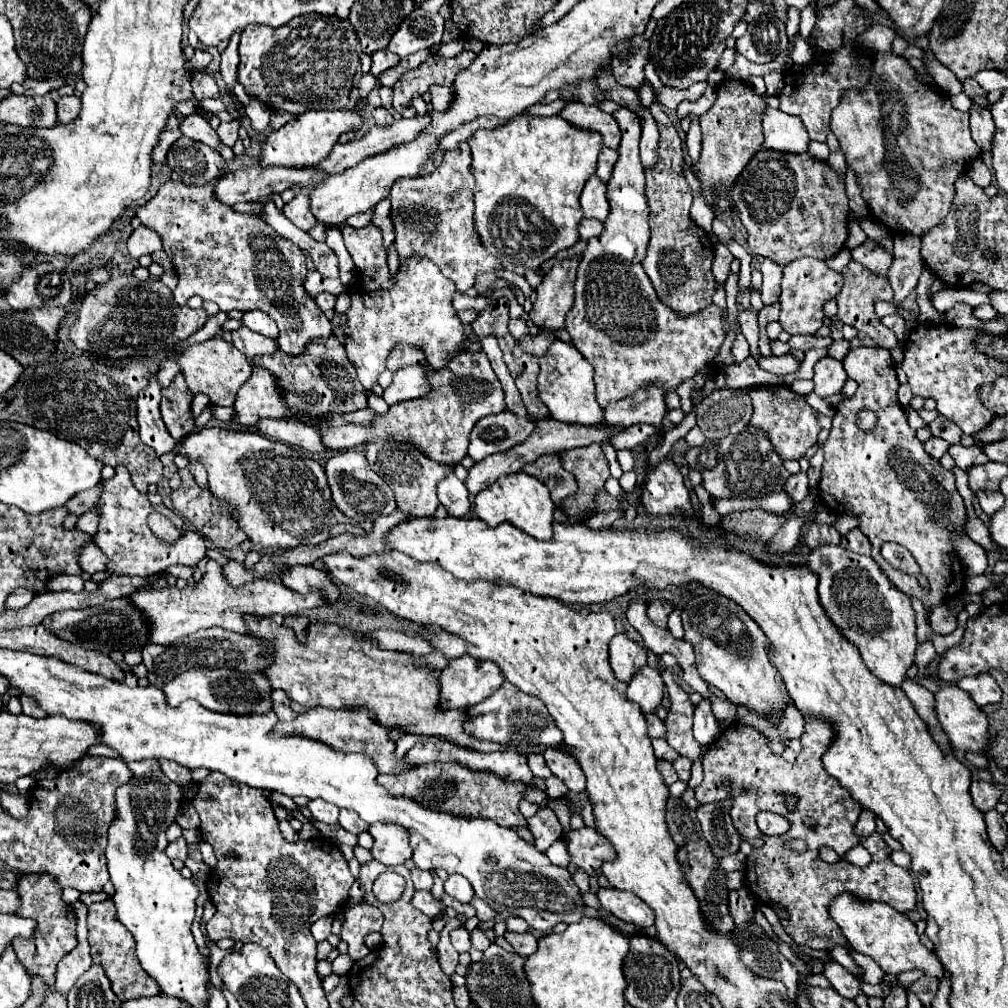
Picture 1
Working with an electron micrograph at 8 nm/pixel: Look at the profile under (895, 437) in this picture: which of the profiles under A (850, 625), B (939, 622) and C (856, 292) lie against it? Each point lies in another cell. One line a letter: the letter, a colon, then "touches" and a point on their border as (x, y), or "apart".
A: touches (888, 578)
B: touches (933, 608)
C: touches (880, 346)

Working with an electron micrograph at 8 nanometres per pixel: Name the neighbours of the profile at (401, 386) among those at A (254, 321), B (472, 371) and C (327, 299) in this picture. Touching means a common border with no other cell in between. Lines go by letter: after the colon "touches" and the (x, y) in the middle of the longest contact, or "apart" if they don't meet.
A: apart
B: touches (417, 397)
C: apart

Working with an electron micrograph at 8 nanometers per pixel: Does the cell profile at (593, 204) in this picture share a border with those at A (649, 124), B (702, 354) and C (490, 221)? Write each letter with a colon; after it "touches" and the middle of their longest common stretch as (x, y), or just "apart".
A: apart
B: touches (608, 202)
C: touches (581, 193)

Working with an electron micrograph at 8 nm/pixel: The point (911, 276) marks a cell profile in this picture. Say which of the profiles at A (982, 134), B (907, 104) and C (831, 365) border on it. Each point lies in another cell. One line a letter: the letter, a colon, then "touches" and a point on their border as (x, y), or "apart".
A: apart
B: touches (908, 232)
C: apart

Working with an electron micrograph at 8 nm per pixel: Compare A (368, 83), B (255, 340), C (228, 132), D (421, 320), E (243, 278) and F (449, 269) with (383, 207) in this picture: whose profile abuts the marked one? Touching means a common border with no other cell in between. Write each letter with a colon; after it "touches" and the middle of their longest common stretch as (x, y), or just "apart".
A: apart
B: apart
C: apart
D: touches (381, 236)
E: apart
F: touches (391, 220)

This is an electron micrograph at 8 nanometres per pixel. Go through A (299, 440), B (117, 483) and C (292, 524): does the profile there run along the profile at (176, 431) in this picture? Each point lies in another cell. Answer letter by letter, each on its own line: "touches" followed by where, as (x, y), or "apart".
A: apart
B: apart
C: touches (188, 433)

